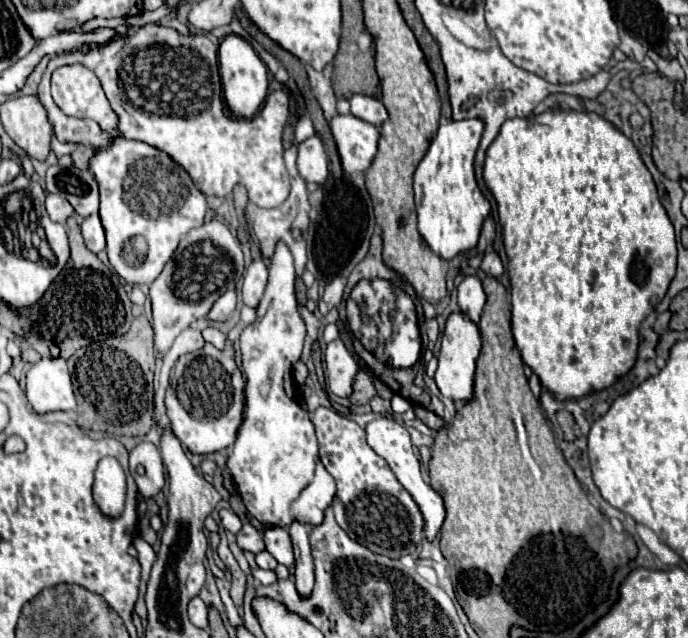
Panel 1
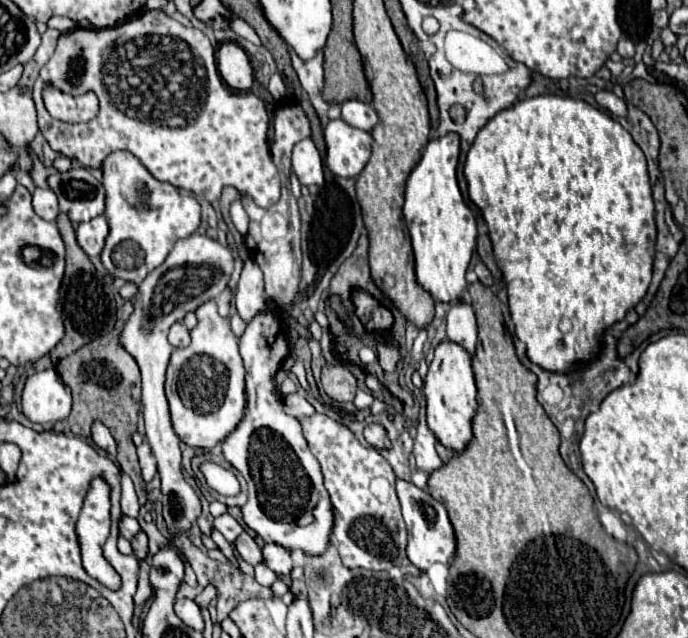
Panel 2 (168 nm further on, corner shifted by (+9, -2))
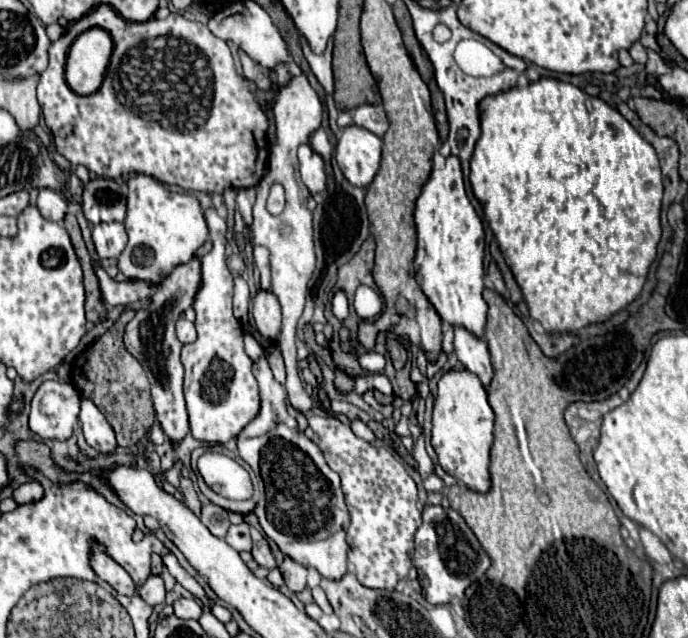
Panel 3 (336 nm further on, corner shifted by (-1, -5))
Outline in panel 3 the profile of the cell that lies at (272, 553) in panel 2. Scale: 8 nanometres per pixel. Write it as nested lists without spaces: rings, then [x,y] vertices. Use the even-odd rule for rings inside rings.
[[[284,557],[284,561],[280,563],[280,573],[286,581],[286,587],[290,591],[302,591],[306,587],[306,567],[296,563],[294,559],[290,557]]]

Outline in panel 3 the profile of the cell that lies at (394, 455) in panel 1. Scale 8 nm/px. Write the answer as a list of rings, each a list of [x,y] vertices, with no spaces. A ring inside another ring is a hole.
[[[426,505],[422,509],[422,525],[418,527],[416,535],[414,535],[414,545],[416,545],[416,551],[414,551],[414,565],[418,569],[418,579],[420,579],[420,585],[422,585],[422,595],[426,597],[428,603],[436,603],[436,605],[442,605],[442,603],[448,603],[452,601],[452,597],[464,597],[464,589],[480,579],[486,569],[490,567],[490,559],[488,555],[484,553],[482,545],[478,543],[476,535],[470,531],[470,527],[466,525],[466,521],[452,509],[444,509],[442,505]]]

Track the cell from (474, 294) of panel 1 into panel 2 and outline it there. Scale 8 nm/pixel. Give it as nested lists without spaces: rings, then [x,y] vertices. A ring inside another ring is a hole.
[[[466,302],[452,304],[446,316],[446,334],[450,342],[460,344],[470,356],[474,356],[478,336],[476,336],[476,318],[470,304]]]

